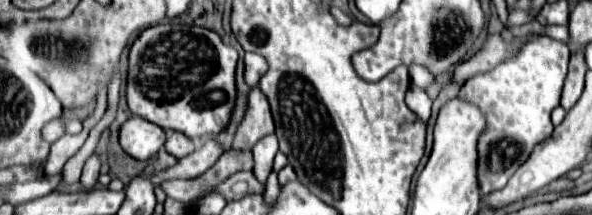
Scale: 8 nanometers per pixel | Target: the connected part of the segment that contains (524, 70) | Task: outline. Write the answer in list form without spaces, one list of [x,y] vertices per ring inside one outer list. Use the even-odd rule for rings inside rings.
[[[527,33],[527,43],[523,43],[513,57],[491,71],[471,77],[459,89],[457,97],[477,105],[485,115],[485,129],[477,139],[477,181],[481,195],[505,187],[509,177],[529,157],[531,147],[553,133],[549,115],[559,105],[569,57],[569,49],[563,41]]]

